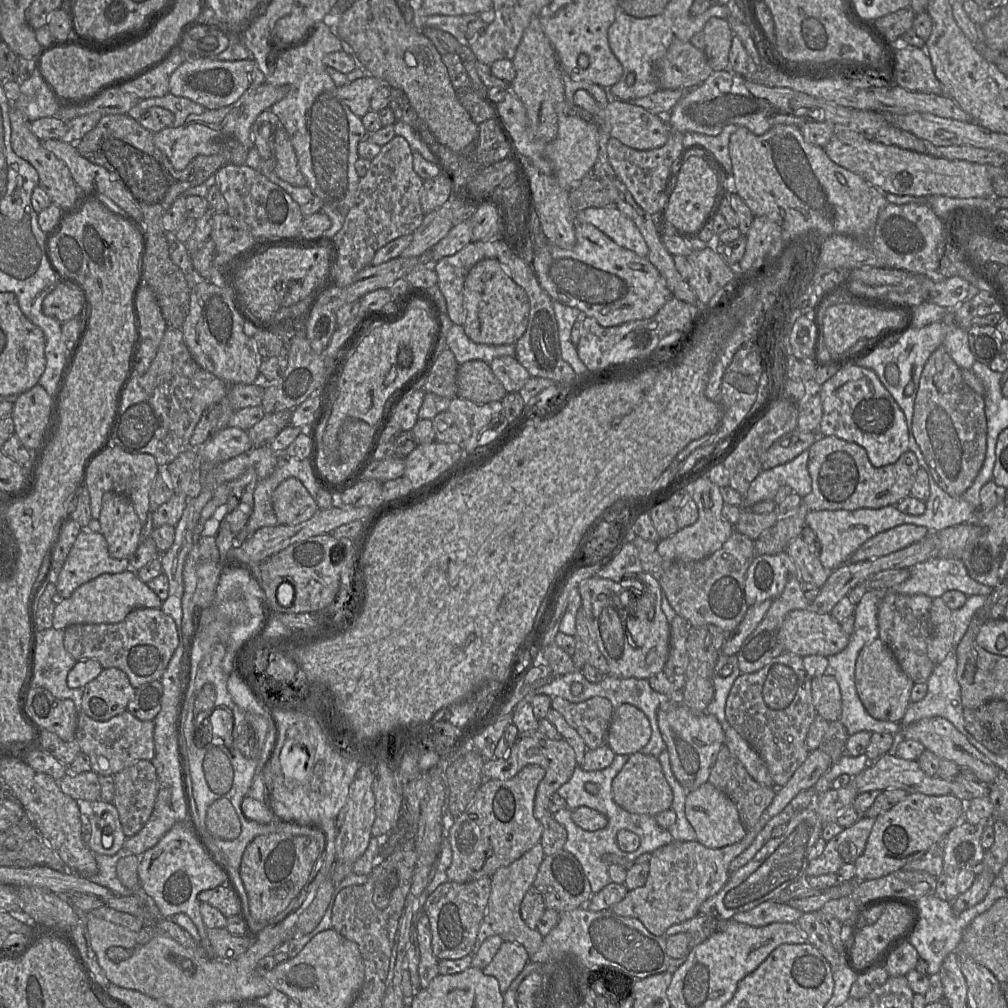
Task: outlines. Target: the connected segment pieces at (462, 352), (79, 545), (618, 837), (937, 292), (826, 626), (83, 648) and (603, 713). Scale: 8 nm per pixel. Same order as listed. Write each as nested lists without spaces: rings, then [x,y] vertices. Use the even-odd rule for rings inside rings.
[[[453,324],[449,329],[446,346],[453,352],[459,365],[470,360],[482,360],[490,364],[494,358],[515,356],[515,344],[475,343],[466,335],[463,325],[458,324]]]
[[[82,529],[56,578],[56,592],[59,598],[69,598],[78,587],[102,574],[118,574],[128,569],[128,559],[115,559],[109,555],[106,539],[100,532]]]
[[[615,755],[609,767],[598,771],[584,771],[577,765],[570,780],[556,791],[566,801],[566,808],[557,811],[553,815],[554,819],[567,832],[567,839],[563,849],[577,858],[590,883],[593,894],[598,893],[612,882],[608,873],[610,864],[603,860],[604,855],[614,854],[634,862],[640,855],[652,853],[656,849],[673,842],[669,830],[660,827],[655,816],[630,813],[615,803],[612,781],[628,761],[628,757],[627,755]],[[586,783],[596,785],[596,794],[590,794],[586,791]],[[580,806],[602,813],[608,820],[607,826],[593,832],[585,831],[577,826],[572,820],[572,811]]]
[[[958,276],[934,281],[929,290],[928,301],[947,309],[955,309],[967,299],[970,285],[967,280]]]
[[[809,608],[789,612],[779,631],[784,652],[801,657],[829,657],[845,649],[849,640],[830,613],[819,614]]]
[[[161,608],[135,609],[122,622],[116,624],[76,624],[64,629],[64,647],[76,661],[95,659],[103,669],[118,668],[126,673],[135,689],[151,681],[161,680],[178,645],[176,623]]]
[[[561,697],[551,698],[551,708],[559,712],[575,729],[588,749],[606,744],[614,709],[604,697],[593,697],[580,703],[571,703]]]

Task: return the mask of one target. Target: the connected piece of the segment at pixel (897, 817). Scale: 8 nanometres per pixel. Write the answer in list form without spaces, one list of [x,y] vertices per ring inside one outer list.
[[[909,793],[888,811],[878,815],[863,854],[855,861],[855,879],[873,880],[902,869],[923,856],[935,843],[964,820],[965,802],[953,794],[934,796]]]

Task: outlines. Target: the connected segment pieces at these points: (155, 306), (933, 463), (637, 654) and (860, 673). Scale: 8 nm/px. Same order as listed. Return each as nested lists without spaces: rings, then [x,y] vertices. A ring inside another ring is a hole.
[[[147,284],[138,291],[136,309],[140,321],[141,339],[150,339],[159,346],[168,326],[155,294]]]
[[[943,347],[930,355],[923,368],[912,428],[935,482],[949,495],[961,497],[975,481],[986,456],[985,400],[965,383],[962,369]]]
[[[644,571],[637,574],[637,579],[641,582],[640,591],[631,586],[632,582],[627,582],[627,579],[615,582],[597,576],[583,580],[578,586],[589,632],[607,660],[609,674],[618,678],[649,679],[663,669],[669,654],[670,626],[661,608],[660,584]],[[642,588],[645,594],[636,597],[637,592],[642,593]],[[629,591],[634,593],[630,599]]]
[[[880,638],[864,647],[858,655],[855,685],[866,711],[873,718],[901,723],[911,703],[914,682],[902,671],[891,650]]]

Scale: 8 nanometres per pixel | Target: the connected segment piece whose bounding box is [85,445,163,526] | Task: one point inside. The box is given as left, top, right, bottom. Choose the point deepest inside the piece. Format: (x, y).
(115, 470)

